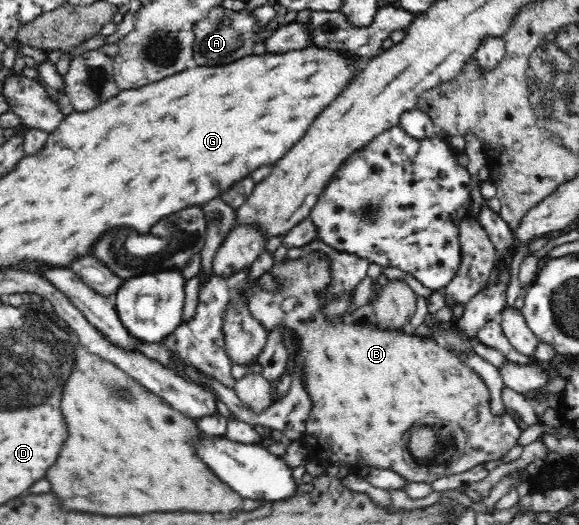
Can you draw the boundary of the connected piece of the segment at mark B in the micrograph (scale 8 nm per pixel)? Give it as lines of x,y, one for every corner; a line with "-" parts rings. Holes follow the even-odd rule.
318,251
310,252
300,259
287,259
274,265
273,276
280,280
282,289
276,293
263,290
257,282
250,288
249,310
265,327
273,330
282,324
286,330
291,330
299,340
299,364
306,375
306,390
313,401
313,410
300,444
313,458
327,459
332,462
342,462
346,466
369,466
376,470
391,470
396,472
406,482
423,482
433,484
437,474
425,474
423,470
411,470
407,464
410,460
409,428
421,422
425,416
447,418
461,426
465,432
467,450
461,452
457,466
451,470
467,470
481,462
499,460
507,455
519,440
521,428
505,408
501,414
493,414
490,402
491,395
485,381
459,356
451,353
444,345
440,345
431,337
415,335
409,329
390,331
379,329
371,324
369,319
355,320
352,324
343,323
341,317
337,324
325,321
321,308
325,305
321,290
329,284
329,258
-
287,298
296,298
289,311
283,311
281,304

